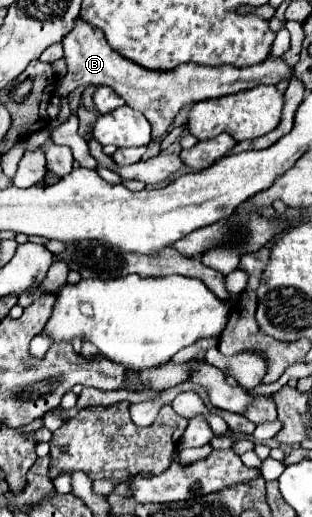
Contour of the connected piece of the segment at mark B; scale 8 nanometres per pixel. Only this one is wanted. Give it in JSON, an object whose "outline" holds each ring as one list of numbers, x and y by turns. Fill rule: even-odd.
{"outline":[[77,19,73,31,63,39,63,47,67,75,57,83,57,95,69,97,69,93,73,93,81,85,107,85,115,89,115,93,121,95,131,109,137,109,147,117,147,121,151,123,153,139,159,139,169,129,175,115,185,105,193,105,199,99,233,95,239,91,253,89,257,85,277,85,283,79,293,79,291,67,283,59,275,57,269,57,263,63,249,67,201,67,195,63,183,63,183,67,177,67,177,71,171,73,145,71,143,67,137,67,135,63,129,63,127,59,117,55,117,51,109,47,101,31,93,31,93,27,81,23,81,19]]}

